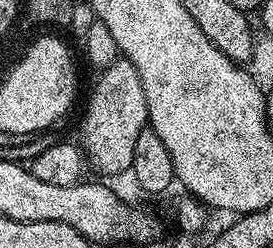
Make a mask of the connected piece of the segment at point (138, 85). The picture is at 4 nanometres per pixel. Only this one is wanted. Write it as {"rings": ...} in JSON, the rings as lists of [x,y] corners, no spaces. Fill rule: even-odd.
{"rings":[[[119,59],[113,61],[106,69],[97,74],[98,82],[94,85],[94,90],[90,93],[90,102],[86,105],[86,114],[82,117],[82,133],[86,136],[84,152],[89,164],[94,165],[105,175],[118,174],[128,171],[132,167],[132,154],[136,151],[136,138],[140,131],[147,128],[148,107],[144,99],[144,83],[140,79],[140,71],[130,61]]]}

